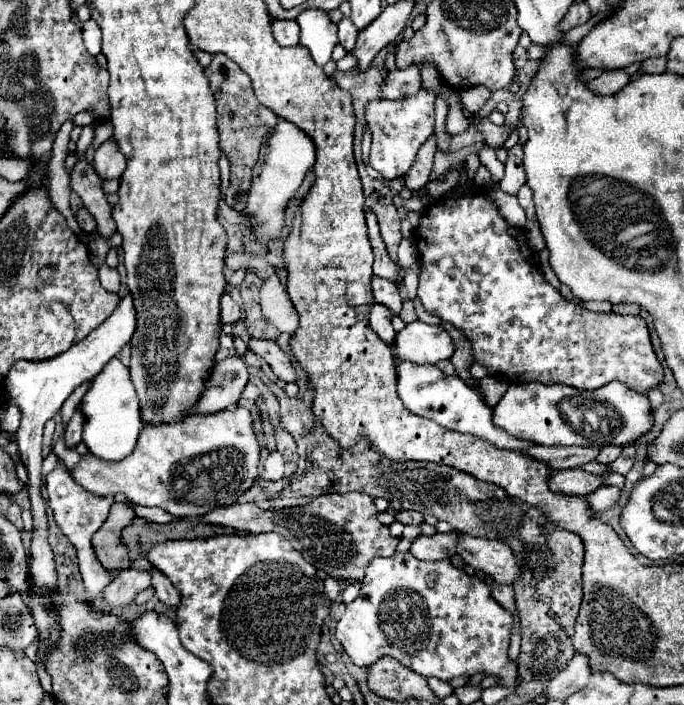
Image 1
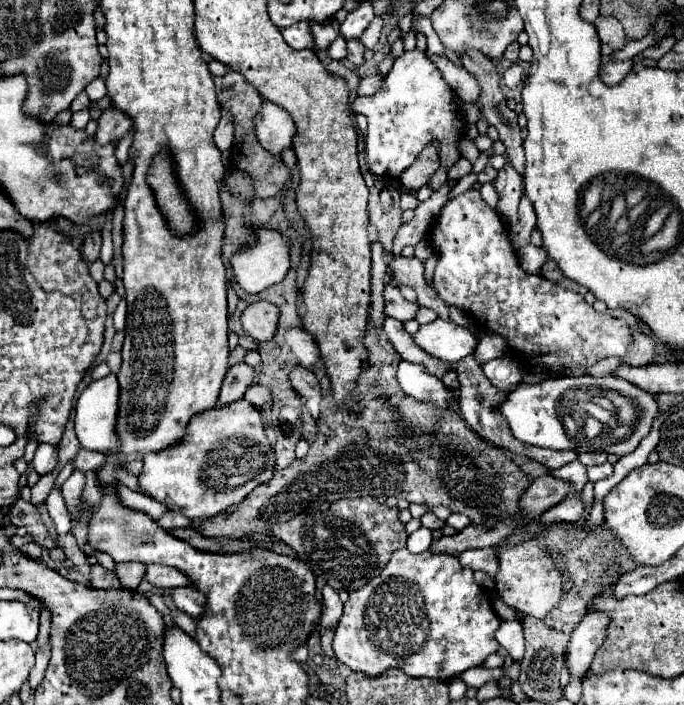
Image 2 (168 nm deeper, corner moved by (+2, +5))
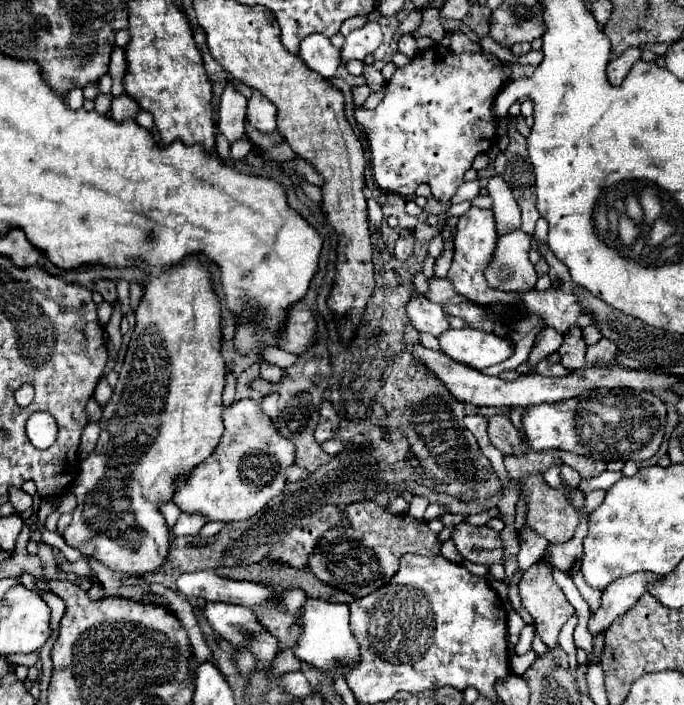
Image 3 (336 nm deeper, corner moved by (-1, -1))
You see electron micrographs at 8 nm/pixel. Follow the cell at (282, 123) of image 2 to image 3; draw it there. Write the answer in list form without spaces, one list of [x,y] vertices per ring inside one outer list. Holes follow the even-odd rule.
[[[254,92],[248,98],[246,118],[260,132],[274,132],[276,130],[276,106],[268,98],[264,98],[260,92]]]

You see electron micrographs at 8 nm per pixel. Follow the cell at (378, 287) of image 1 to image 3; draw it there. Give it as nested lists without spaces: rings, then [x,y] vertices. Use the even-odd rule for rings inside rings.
[[[422,294],[408,302],[406,314],[410,316],[410,320],[418,332],[428,332],[436,338],[442,336],[442,332],[446,332],[450,328],[442,306],[426,300],[426,296],[422,296]]]

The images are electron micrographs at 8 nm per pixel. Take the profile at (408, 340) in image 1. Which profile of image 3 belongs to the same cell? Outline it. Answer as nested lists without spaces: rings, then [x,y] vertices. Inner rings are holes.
[[[450,328],[438,340],[446,356],[476,370],[500,364],[514,354],[514,346],[510,340],[476,328]]]

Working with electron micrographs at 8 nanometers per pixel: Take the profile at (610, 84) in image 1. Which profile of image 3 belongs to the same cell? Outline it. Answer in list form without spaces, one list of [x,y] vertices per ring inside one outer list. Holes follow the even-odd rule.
[[[628,48],[626,52],[622,52],[620,56],[616,56],[614,60],[608,62],[608,82],[612,86],[620,86],[626,78],[626,74],[630,72],[630,68],[634,66],[634,62],[640,60],[640,48]]]

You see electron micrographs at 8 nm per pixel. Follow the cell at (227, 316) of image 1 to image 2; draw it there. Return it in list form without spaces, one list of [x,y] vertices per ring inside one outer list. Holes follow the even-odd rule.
[[[253,302],[241,312],[243,330],[257,340],[271,340],[277,328],[279,310],[271,302]]]

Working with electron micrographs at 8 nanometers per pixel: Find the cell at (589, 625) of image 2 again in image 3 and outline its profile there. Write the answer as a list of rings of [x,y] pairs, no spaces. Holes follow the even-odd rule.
[[[638,572],[630,576],[622,576],[620,580],[612,582],[602,592],[602,606],[596,614],[590,616],[590,632],[598,634],[606,630],[618,616],[628,612],[642,594],[648,592],[648,584],[658,580],[660,576]]]

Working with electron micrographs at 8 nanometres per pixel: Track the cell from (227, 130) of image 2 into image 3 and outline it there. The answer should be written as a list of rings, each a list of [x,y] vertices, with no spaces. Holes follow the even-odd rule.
[[[228,82],[226,90],[220,96],[220,122],[218,130],[228,138],[230,144],[242,138],[244,120],[246,120],[246,98]]]

